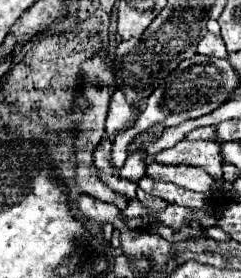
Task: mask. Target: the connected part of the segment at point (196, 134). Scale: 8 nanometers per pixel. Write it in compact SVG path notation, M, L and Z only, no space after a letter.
M215 126L207 128L195 128L189 132L187 140L215 140Z

